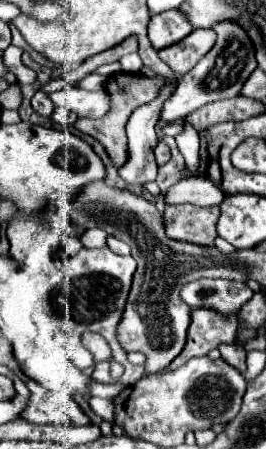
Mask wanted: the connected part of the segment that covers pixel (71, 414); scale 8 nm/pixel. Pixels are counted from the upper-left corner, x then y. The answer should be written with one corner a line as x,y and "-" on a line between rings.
23,379
27,389
31,391
31,399
21,413
21,417
29,423
67,423
67,425
87,425
89,417
79,409
79,405
71,397
59,397
51,391
37,385
33,379

